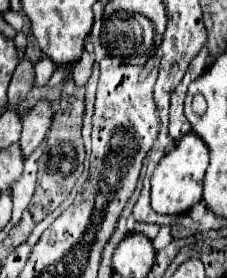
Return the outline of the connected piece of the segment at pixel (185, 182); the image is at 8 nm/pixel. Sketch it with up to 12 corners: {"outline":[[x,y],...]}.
{"outline":[[193,131],[163,155],[151,207],[187,213],[201,201],[207,145]]}

